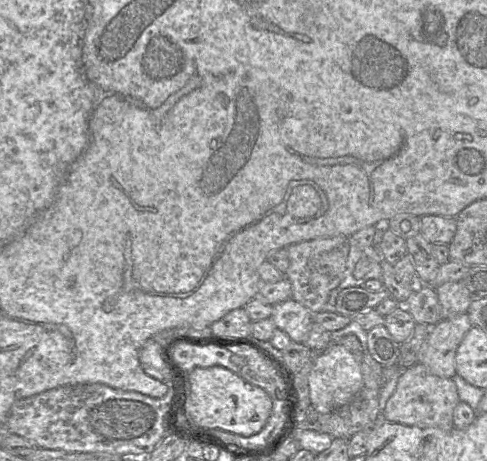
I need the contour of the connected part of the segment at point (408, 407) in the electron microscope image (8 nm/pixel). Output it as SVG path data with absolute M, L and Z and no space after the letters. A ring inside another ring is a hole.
M417 362L400 373L397 386L387 400L381 417L391 423L450 431L454 428L453 411L459 401L457 387L451 378L436 376Z

